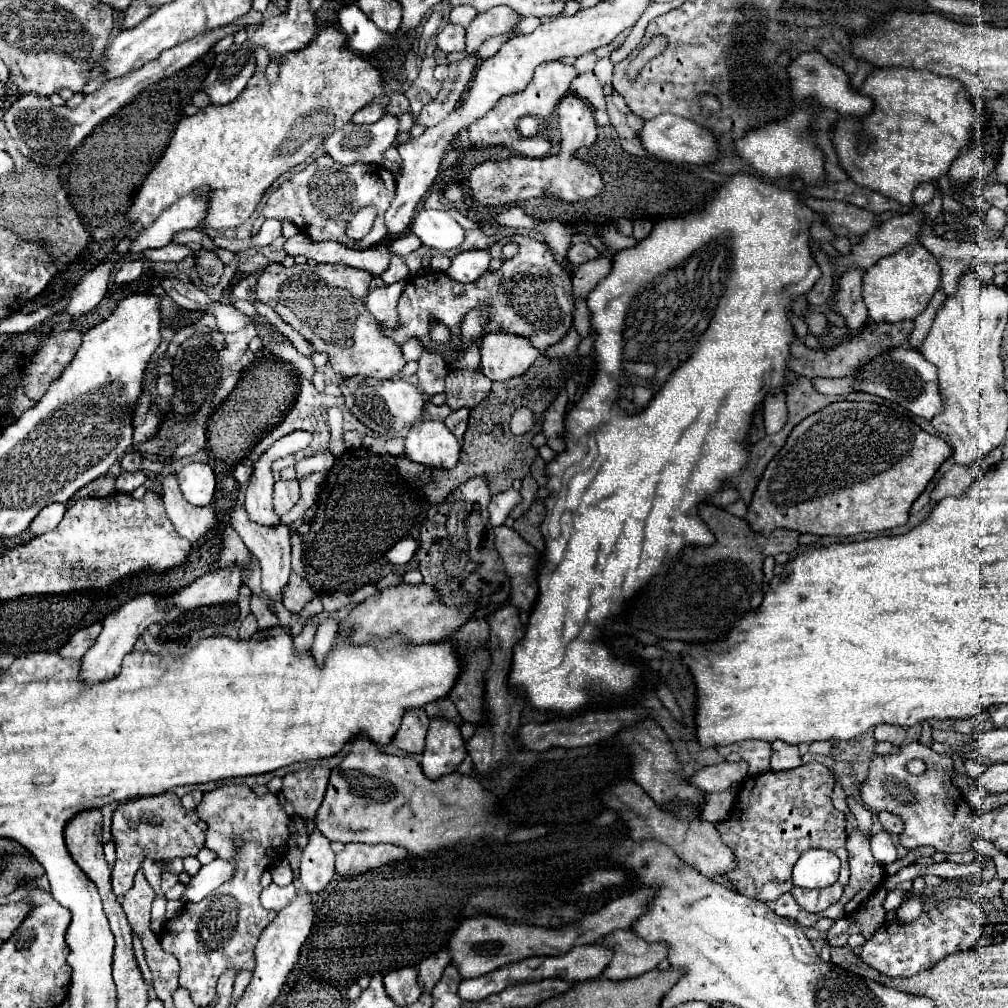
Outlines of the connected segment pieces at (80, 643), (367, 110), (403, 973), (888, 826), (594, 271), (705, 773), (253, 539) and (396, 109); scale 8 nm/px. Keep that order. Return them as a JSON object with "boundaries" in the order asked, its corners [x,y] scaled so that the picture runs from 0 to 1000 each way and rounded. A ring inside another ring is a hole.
{"boundaries":[[[[93,618],[93,620],[89,620],[89,622],[79,624],[65,640],[62,640],[62,642],[58,644],[58,650],[67,652],[67,654],[73,654],[73,652],[75,652],[75,654],[81,654],[81,652],[83,652],[83,646],[95,636],[99,624],[101,624],[99,618]]],[[[363,104],[361,108],[357,108],[355,112],[351,112],[349,120],[353,124],[363,124],[363,122],[373,122],[377,116],[381,114],[381,108],[377,104]]],[[[399,959],[395,963],[385,965],[381,969],[381,981],[393,997],[407,997],[407,995],[415,993],[417,985],[419,985],[413,975],[411,959]]],[[[871,807],[871,814],[875,816],[877,824],[881,824],[881,826],[895,826],[895,822],[897,822],[895,813],[889,811],[887,807]]],[[[593,255],[589,259],[577,261],[575,265],[569,267],[569,283],[567,283],[567,291],[569,291],[569,299],[581,299],[583,291],[589,287],[589,283],[603,273],[605,269],[605,255]]],[[[716,755],[712,759],[698,761],[698,763],[690,765],[685,771],[685,777],[696,781],[696,785],[708,787],[708,785],[720,785],[724,779],[734,777],[740,769],[742,769],[742,757],[740,755],[732,755],[732,757]]],[[[232,501],[228,507],[228,521],[234,525],[234,529],[240,533],[242,541],[254,551],[258,563],[260,563],[260,588],[266,592],[266,596],[274,598],[280,596],[282,584],[286,580],[290,563],[288,563],[288,533],[286,533],[286,521],[256,521],[246,515],[246,509],[242,501]]],[[[393,90],[393,92],[387,92],[385,96],[385,102],[383,102],[383,112],[387,114],[397,114],[397,112],[403,112],[407,110],[407,104],[405,104],[405,98],[399,90]]]]}

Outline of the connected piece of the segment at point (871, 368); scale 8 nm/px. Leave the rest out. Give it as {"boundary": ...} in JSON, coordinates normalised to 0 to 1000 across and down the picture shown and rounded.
{"boundary":[[[889,344],[889,346],[873,352],[873,354],[869,354],[863,362],[859,362],[847,374],[855,378],[851,384],[853,388],[859,388],[859,390],[877,394],[881,398],[887,398],[887,400],[903,406],[911,414],[925,416],[937,408],[937,398],[935,398],[933,384],[931,384],[929,364],[923,362],[919,356],[915,356],[915,352],[907,346]]]}

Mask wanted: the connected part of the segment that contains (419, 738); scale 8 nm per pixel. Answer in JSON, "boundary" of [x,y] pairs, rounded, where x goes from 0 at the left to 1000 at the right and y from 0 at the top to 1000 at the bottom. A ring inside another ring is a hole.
{"boundary":[[[403,703],[399,719],[389,733],[389,739],[403,747],[417,747],[421,743],[421,733],[425,725],[425,709],[421,703]]]}

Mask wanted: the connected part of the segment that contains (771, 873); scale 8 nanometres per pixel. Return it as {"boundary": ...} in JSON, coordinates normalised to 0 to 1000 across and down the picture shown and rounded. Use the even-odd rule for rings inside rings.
{"boundary":[[[800,757],[781,765],[762,765],[754,771],[742,771],[732,783],[728,803],[722,814],[714,814],[712,824],[720,838],[730,846],[732,858],[720,872],[724,872],[732,886],[752,894],[768,894],[776,886],[786,884],[790,896],[813,906],[833,892],[841,878],[841,846],[839,846],[839,811],[825,799],[827,769],[815,757]],[[802,842],[819,842],[835,854],[831,874],[815,884],[794,882],[786,878],[786,860]]]}

